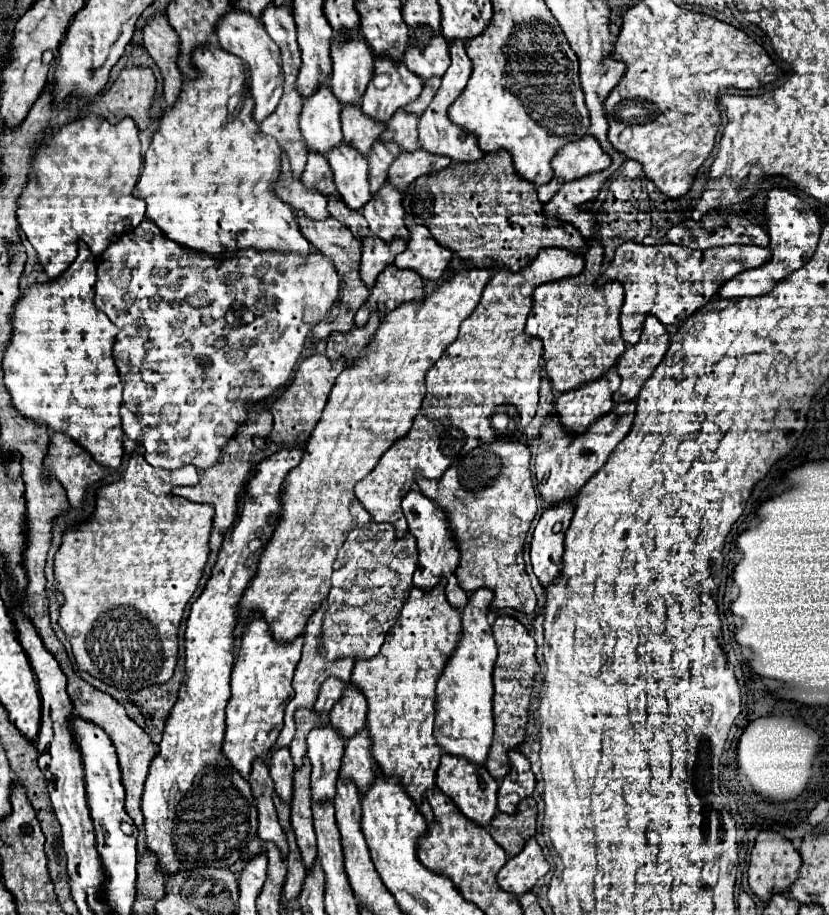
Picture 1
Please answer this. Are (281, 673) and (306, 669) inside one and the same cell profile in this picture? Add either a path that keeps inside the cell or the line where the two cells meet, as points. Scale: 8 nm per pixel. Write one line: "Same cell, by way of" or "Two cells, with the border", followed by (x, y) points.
Two cells, with the border (275, 747), (280, 731), (284, 728), (286, 707), (295, 695), (292, 681), (296, 665), (298, 665), (301, 659), (303, 649), (302, 636)

